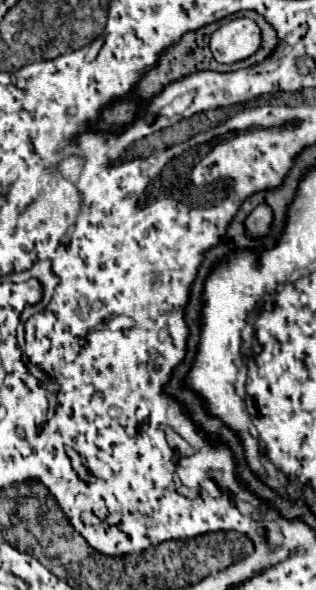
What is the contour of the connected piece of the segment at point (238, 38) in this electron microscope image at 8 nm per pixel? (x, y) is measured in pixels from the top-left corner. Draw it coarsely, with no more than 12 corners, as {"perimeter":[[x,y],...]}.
{"perimeter":[[252,19],[216,29],[210,50],[218,63],[254,55],[262,33]]}

